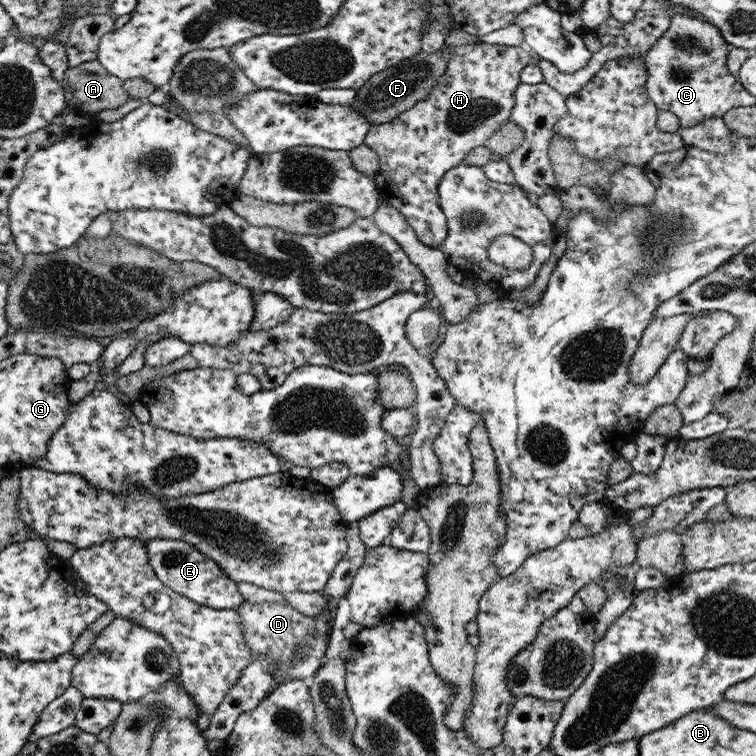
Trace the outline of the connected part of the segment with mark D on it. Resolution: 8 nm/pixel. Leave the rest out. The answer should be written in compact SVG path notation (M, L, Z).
M244 600L238 607L238 612L241 616L243 637L251 650L252 661L258 655L268 657L273 664L273 675L277 682L312 680L316 669L324 664L334 610L327 608L321 616L312 618L296 610L287 601L252 604Z

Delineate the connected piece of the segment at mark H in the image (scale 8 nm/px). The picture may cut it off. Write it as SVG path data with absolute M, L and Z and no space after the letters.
M478 42L464 46L444 46L450 53L444 74L432 87L430 94L420 102L399 114L394 120L372 125L364 137L363 144L379 156L379 170L373 176L379 196L405 216L415 230L418 240L436 248L446 238L446 217L439 205L438 187L440 179L452 167L463 163L466 155L485 142L511 118L515 107L515 92L521 85L520 71L531 64L529 50L525 46L502 46Z

